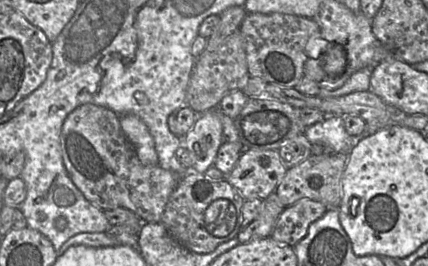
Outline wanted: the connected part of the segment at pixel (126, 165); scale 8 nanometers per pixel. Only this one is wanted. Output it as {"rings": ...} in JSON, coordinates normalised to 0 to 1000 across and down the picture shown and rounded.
{"rings":[[[213,387],[161,425],[140,508],[150,624],[175,699],[231,786],[294,782],[334,835],[374,835],[421,665],[369,617],[334,620],[290,504],[278,440],[264,414]]]}

